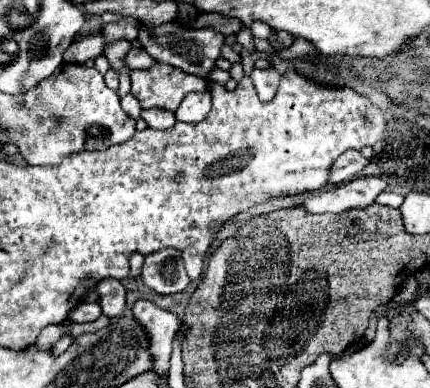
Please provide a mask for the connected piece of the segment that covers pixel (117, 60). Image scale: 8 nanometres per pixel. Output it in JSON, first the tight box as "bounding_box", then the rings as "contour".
{"bounding_box":[106,39,132,95],"contour":[[[118,39],[114,43],[110,43],[110,47],[106,49],[106,59],[110,63],[110,69],[118,73],[120,79],[120,87],[118,87],[118,95],[126,95],[130,91],[130,67],[126,65],[126,55],[132,49],[132,43],[126,39]]]}

